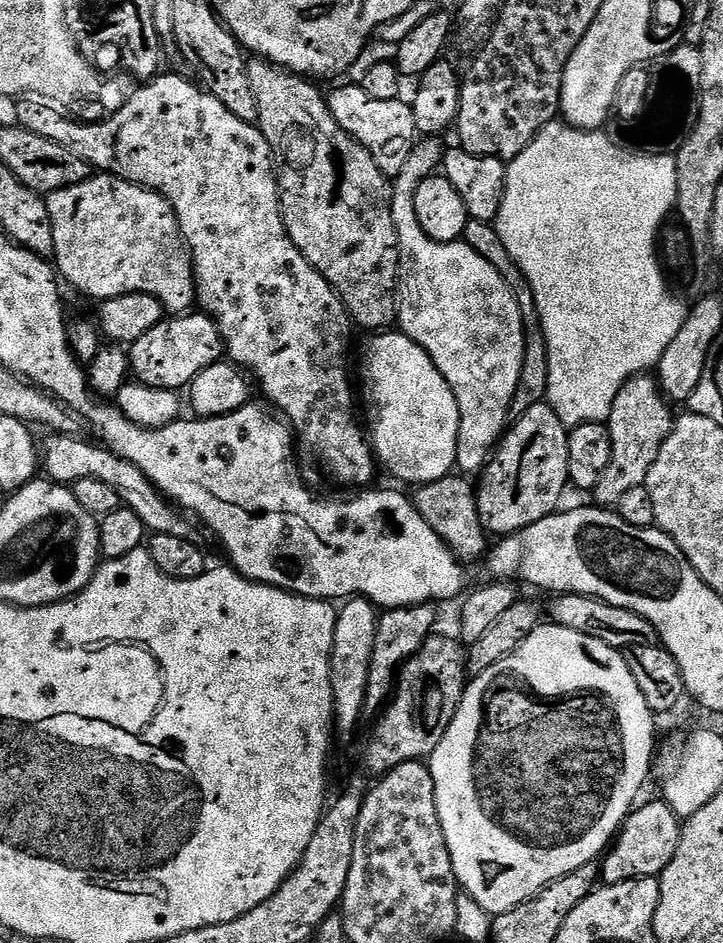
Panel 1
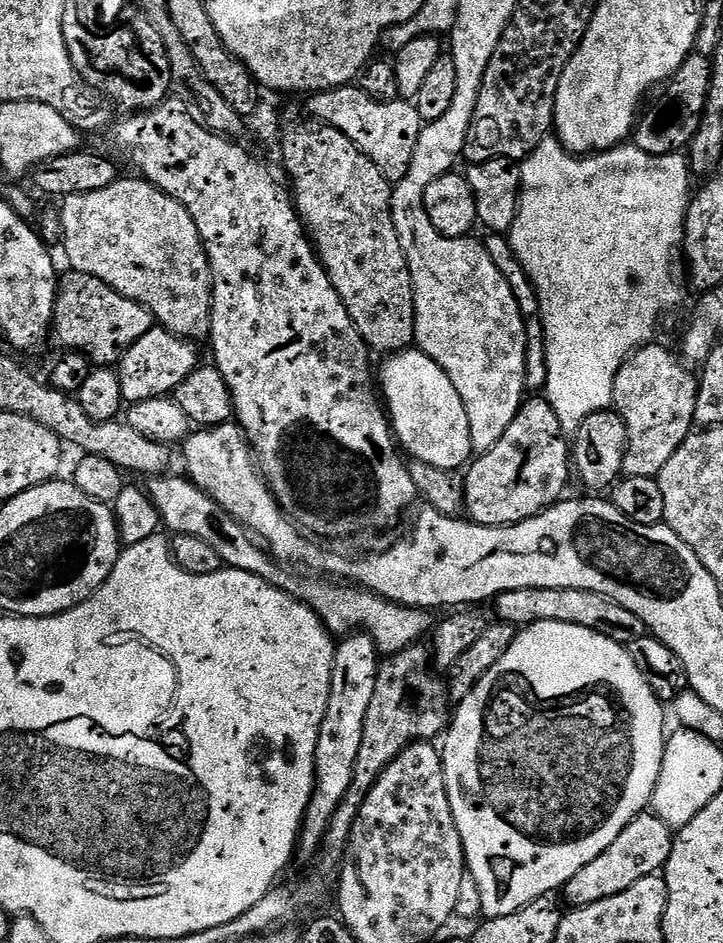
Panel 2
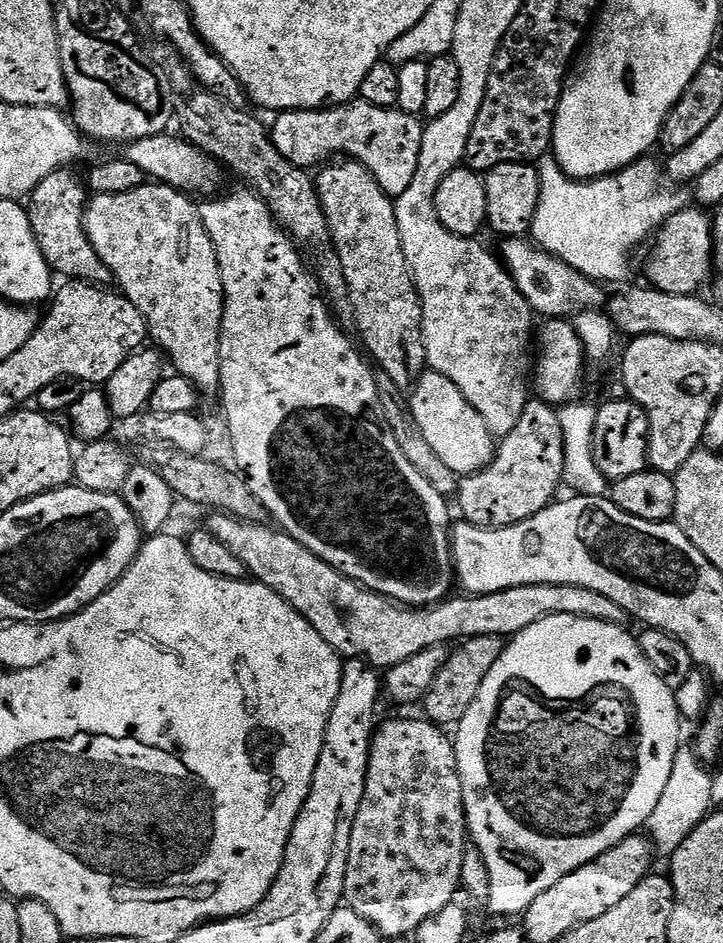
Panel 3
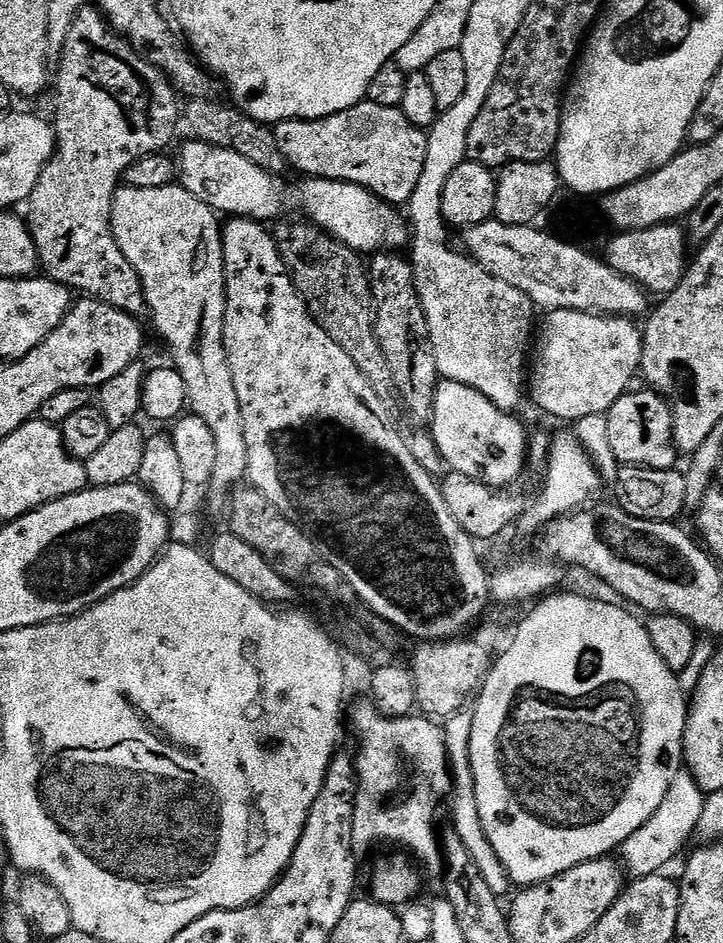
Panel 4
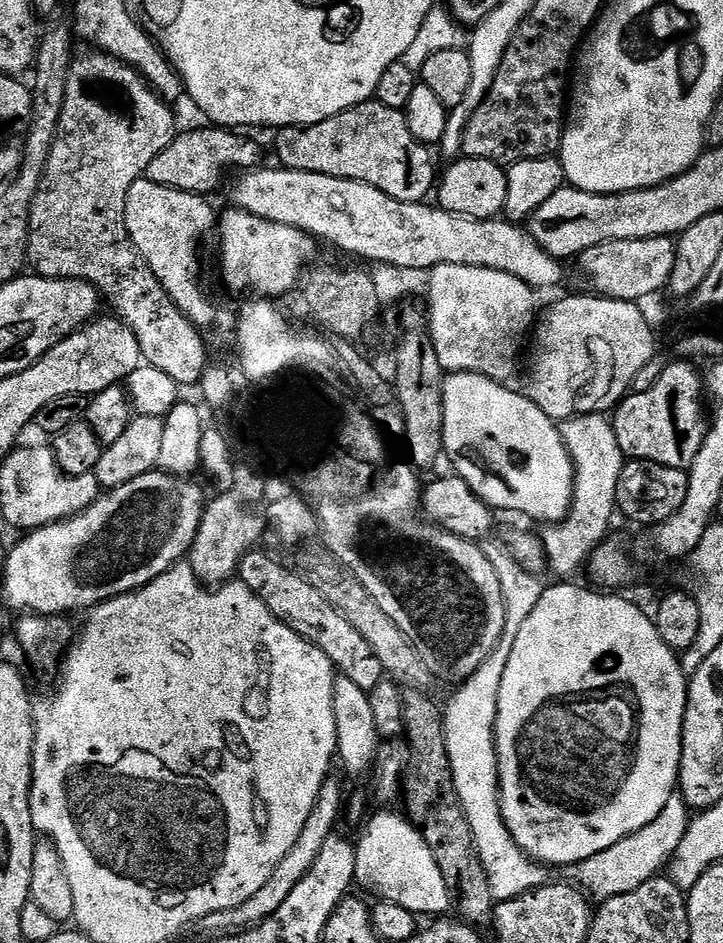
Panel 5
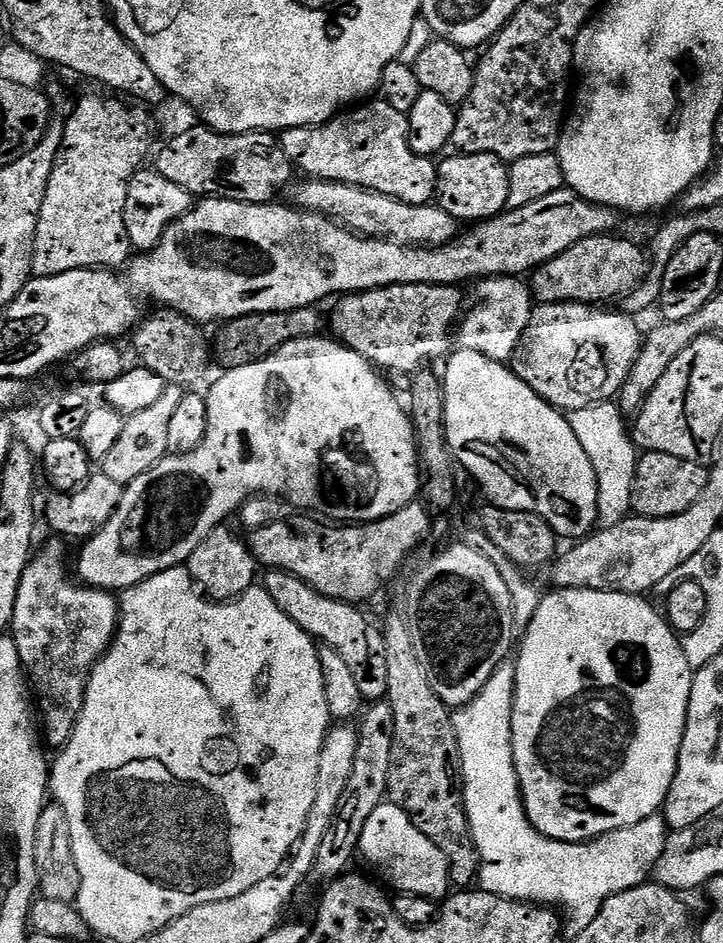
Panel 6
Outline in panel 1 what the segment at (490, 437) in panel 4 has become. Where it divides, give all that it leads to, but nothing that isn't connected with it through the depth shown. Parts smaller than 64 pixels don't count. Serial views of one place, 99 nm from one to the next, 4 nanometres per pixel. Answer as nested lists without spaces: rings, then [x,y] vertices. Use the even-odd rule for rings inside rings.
[[[384,330],[371,337],[364,352],[360,376],[364,379],[364,400],[376,407],[376,421],[370,428],[372,451],[379,463],[392,476],[411,486],[429,484],[449,475],[456,468],[460,411],[451,386],[428,357],[428,351],[418,346],[399,330]]]

